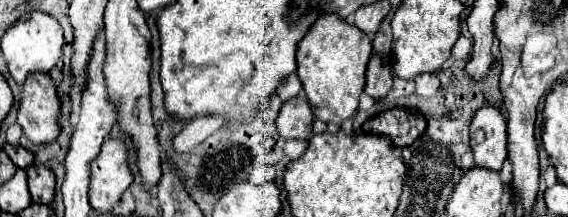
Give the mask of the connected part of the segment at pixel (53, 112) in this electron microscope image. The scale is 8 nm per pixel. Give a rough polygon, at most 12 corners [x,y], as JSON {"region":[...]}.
{"region":[[29,74],[17,122],[33,144],[59,136],[61,102],[49,74]]}

